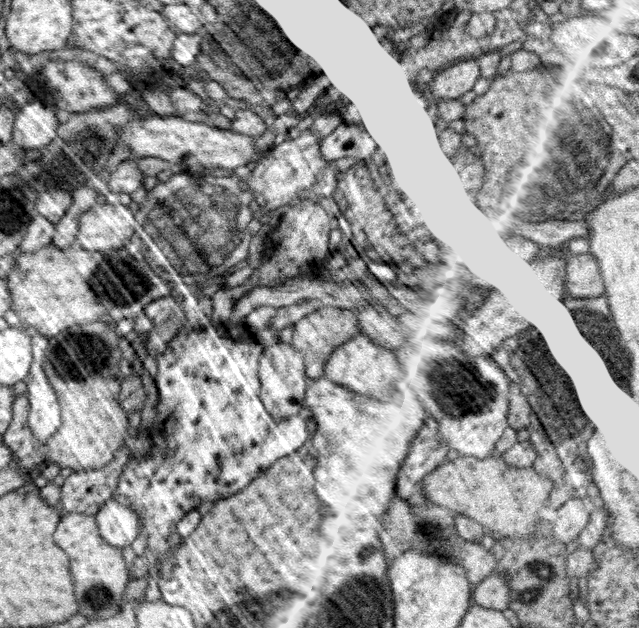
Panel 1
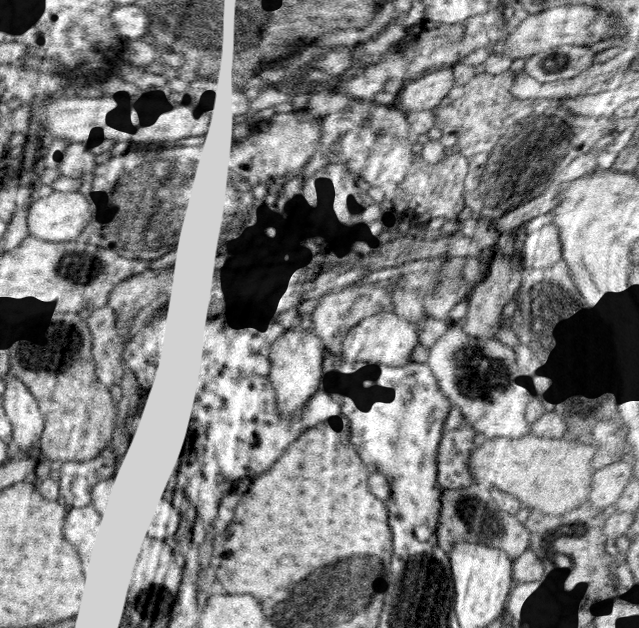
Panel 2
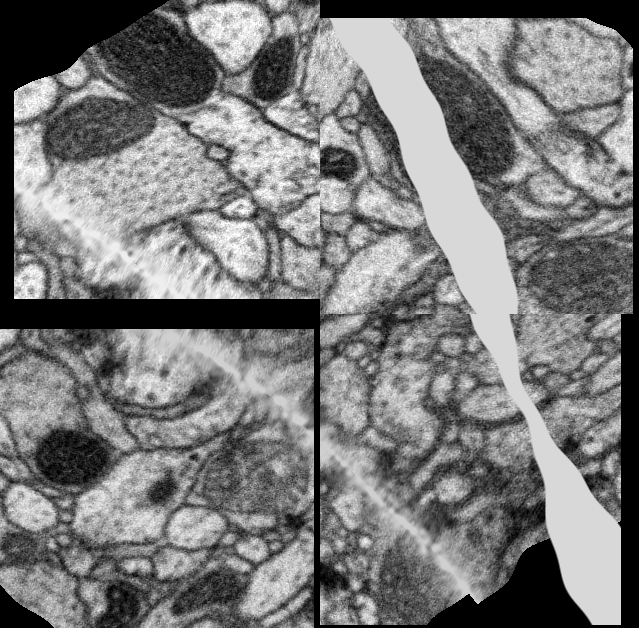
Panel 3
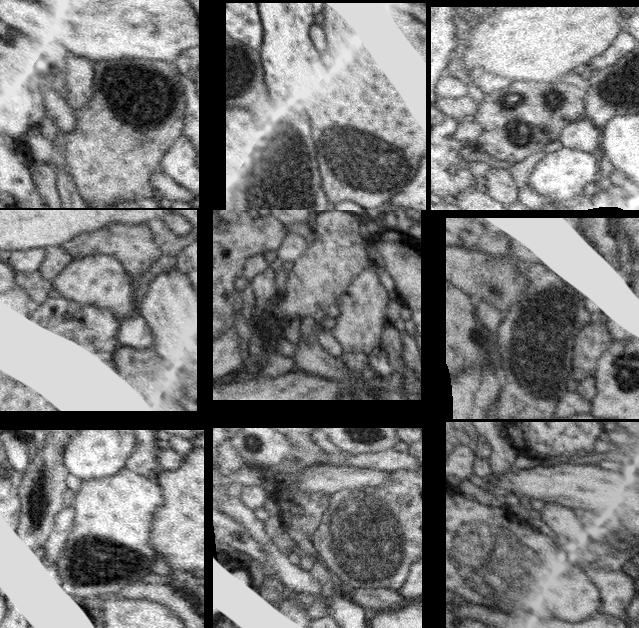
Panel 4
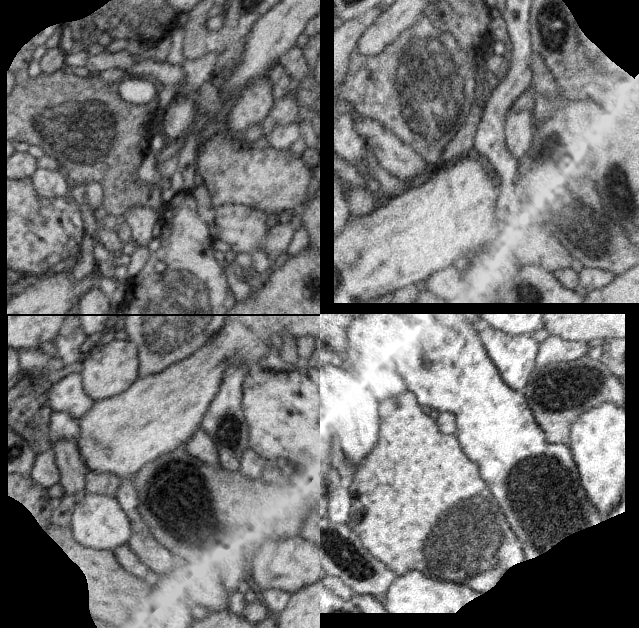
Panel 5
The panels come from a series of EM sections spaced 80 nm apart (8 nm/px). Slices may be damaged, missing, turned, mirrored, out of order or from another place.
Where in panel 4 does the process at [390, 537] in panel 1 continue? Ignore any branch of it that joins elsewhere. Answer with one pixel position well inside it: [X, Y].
[233, 76]

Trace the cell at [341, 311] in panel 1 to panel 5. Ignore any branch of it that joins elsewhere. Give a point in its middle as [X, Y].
[327, 322]

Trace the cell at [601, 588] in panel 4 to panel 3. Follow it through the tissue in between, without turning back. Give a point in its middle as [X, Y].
[172, 564]

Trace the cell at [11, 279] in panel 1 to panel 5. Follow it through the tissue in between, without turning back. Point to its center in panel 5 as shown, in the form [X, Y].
[149, 417]

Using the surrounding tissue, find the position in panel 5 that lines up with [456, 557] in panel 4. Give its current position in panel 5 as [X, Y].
[202, 288]

